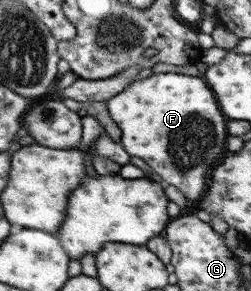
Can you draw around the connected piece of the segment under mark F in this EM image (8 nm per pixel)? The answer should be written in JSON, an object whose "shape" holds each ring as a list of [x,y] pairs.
{"shape":[[[156,73],[131,82],[121,93],[106,102],[112,120],[121,129],[120,145],[130,156],[140,157],[150,169],[160,175],[167,185],[174,185],[188,200],[200,202],[201,193],[208,188],[207,171],[225,157],[227,128],[219,111],[213,91],[199,77],[179,73]]]}

